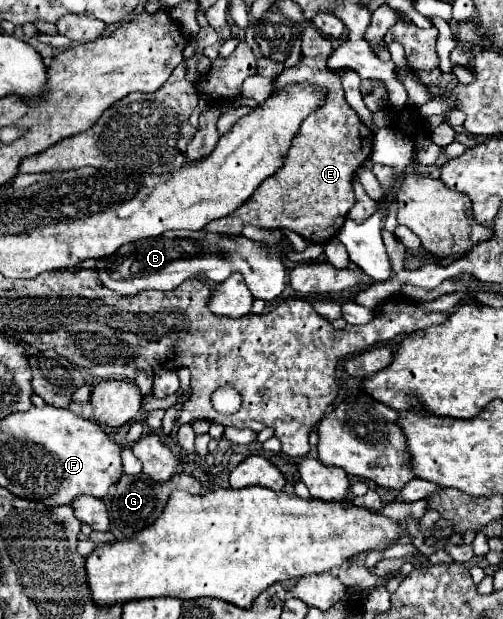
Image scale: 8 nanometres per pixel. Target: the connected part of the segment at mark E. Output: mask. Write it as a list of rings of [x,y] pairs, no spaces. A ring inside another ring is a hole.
[[[306,26],[302,30],[302,58],[296,66],[290,66],[274,78],[274,90],[302,82],[318,84],[322,88],[328,88],[324,104],[318,106],[300,124],[294,142],[282,158],[282,168],[266,178],[234,214],[212,220],[204,230],[220,234],[240,234],[246,224],[254,224],[268,230],[294,230],[312,242],[326,242],[336,236],[348,216],[348,210],[354,204],[352,174],[356,174],[358,166],[370,156],[372,132],[348,106],[342,88],[342,74],[332,72],[326,66],[332,50],[334,48],[328,36],[318,32],[314,26]]]

